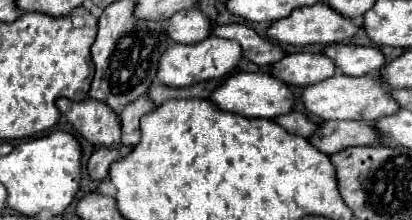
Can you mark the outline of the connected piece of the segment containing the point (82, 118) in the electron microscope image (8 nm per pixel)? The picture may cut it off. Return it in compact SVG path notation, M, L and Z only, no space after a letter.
M58 98L56 106L72 124L72 128L92 146L120 146L120 120L106 104L90 98L82 102Z

